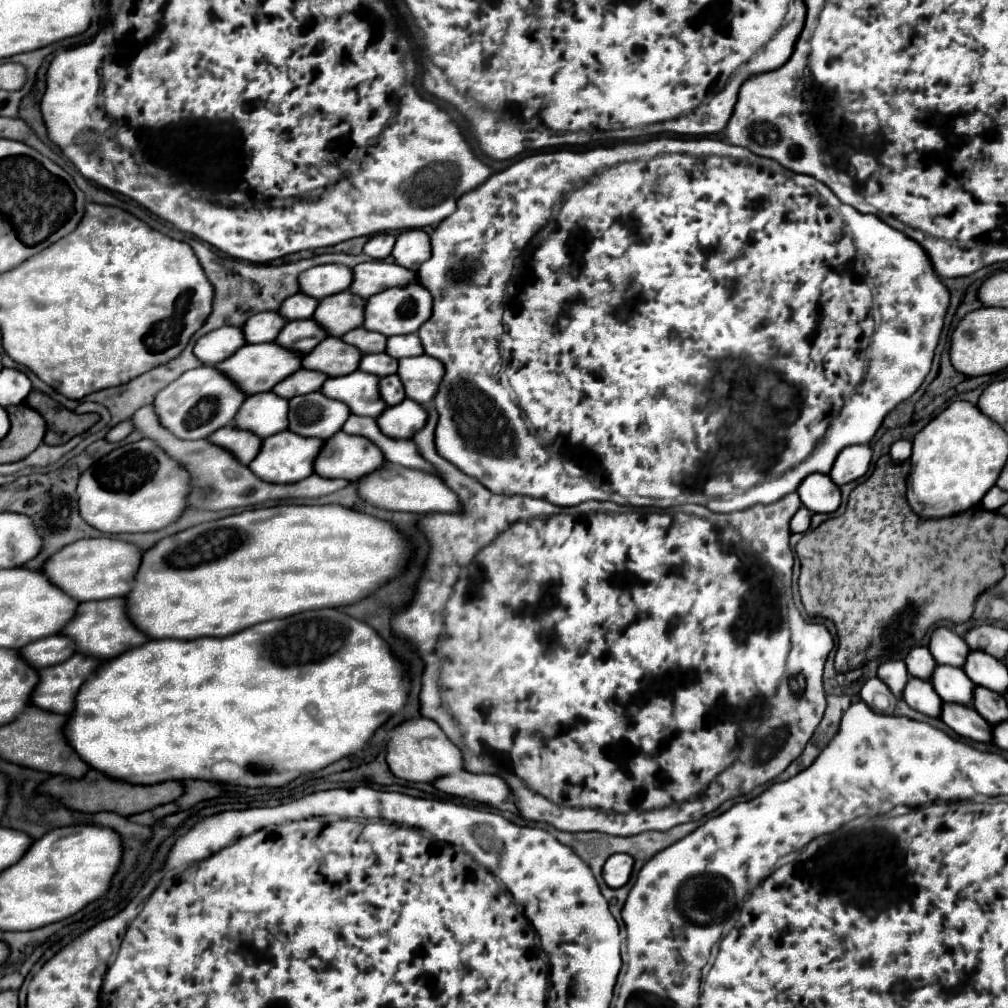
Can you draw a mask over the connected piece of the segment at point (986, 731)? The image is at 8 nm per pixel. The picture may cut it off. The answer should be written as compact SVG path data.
M943 704L941 708L943 722L963 738L975 742L991 742L991 726L977 716L973 706L961 708L961 704Z

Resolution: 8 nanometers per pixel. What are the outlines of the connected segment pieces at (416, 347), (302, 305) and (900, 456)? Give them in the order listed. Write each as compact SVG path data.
M405 334L405 336L391 336L387 338L387 350L393 358L405 358L405 356L421 356L423 346L417 334Z
M293 294L289 296L281 308L277 310L285 320L303 320L303 318L311 318L313 312L317 308L317 300L305 296L305 294Z
M897 440L893 446L891 446L891 458L895 462L905 462L909 456L911 456L911 440Z

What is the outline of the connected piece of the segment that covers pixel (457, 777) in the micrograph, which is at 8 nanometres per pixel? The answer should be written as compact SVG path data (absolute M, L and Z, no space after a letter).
M467 770L453 772L453 776L441 776L441 780L435 780L433 786L449 796L461 796L475 802L485 802L491 806L497 806L505 800L509 800L509 788L507 784L493 774L473 774Z

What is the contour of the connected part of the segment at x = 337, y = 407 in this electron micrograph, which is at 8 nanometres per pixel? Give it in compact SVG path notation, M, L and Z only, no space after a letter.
M311 392L289 400L289 430L299 436L313 436L327 440L341 430L349 418L349 408L337 400Z

